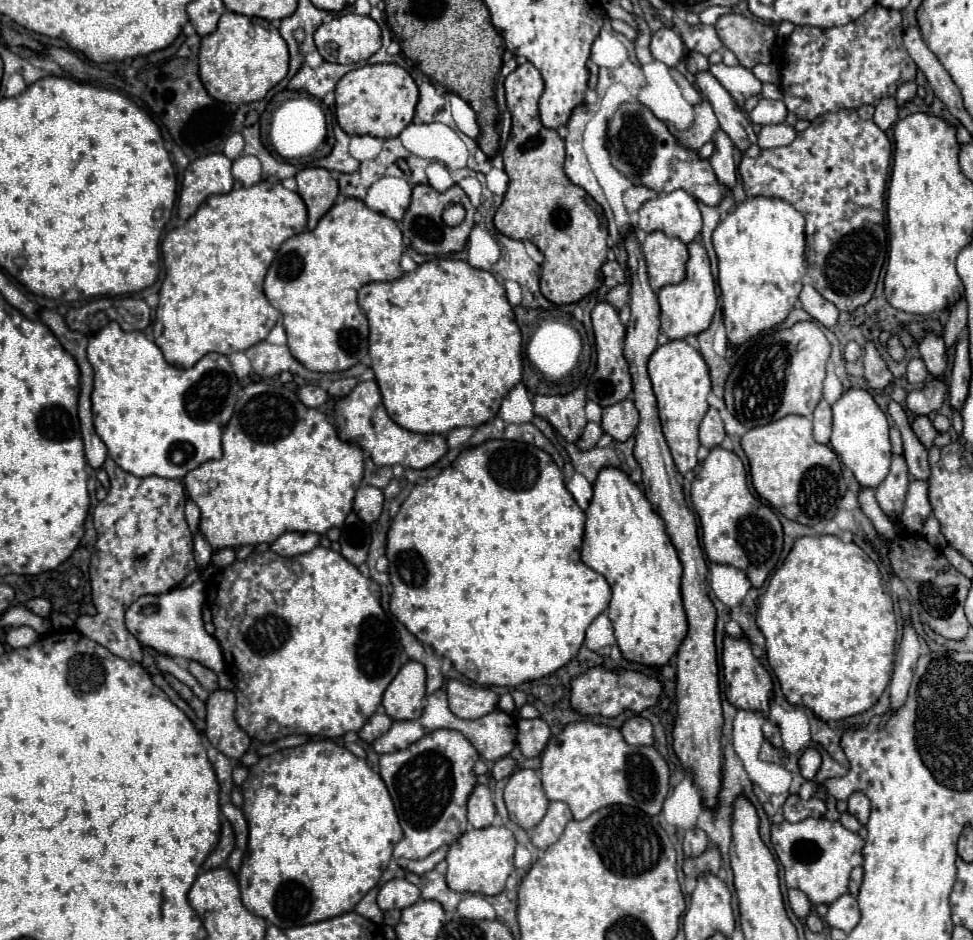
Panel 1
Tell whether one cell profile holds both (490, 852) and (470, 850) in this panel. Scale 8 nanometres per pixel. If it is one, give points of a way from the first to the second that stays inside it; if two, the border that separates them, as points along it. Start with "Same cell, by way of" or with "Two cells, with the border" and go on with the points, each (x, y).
Same cell, by way of (480, 846)

